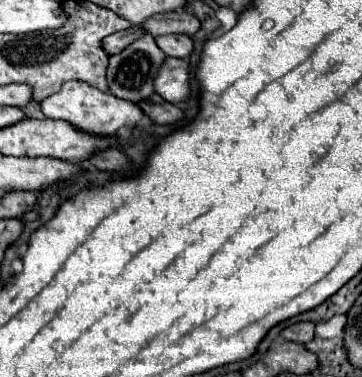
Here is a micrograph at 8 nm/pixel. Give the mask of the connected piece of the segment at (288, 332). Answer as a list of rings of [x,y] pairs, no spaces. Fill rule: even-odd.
[[[295,323],[295,325],[287,327],[281,335],[287,341],[295,341],[295,343],[305,345],[309,339],[315,337],[315,325],[313,323]]]

